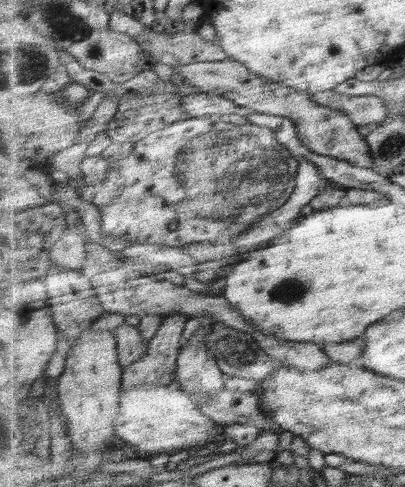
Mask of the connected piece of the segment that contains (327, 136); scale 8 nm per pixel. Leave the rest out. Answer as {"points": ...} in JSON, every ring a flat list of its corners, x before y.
{"points":[[232,57,224,61,180,66,176,71,180,72,192,87,203,92,232,99,240,107,245,106,251,111,292,119,298,126,300,137,307,147,324,157,352,162,365,168,375,166,368,139,358,132,358,126,353,120,344,111,316,103,310,93,302,93,284,83,276,83]]}

